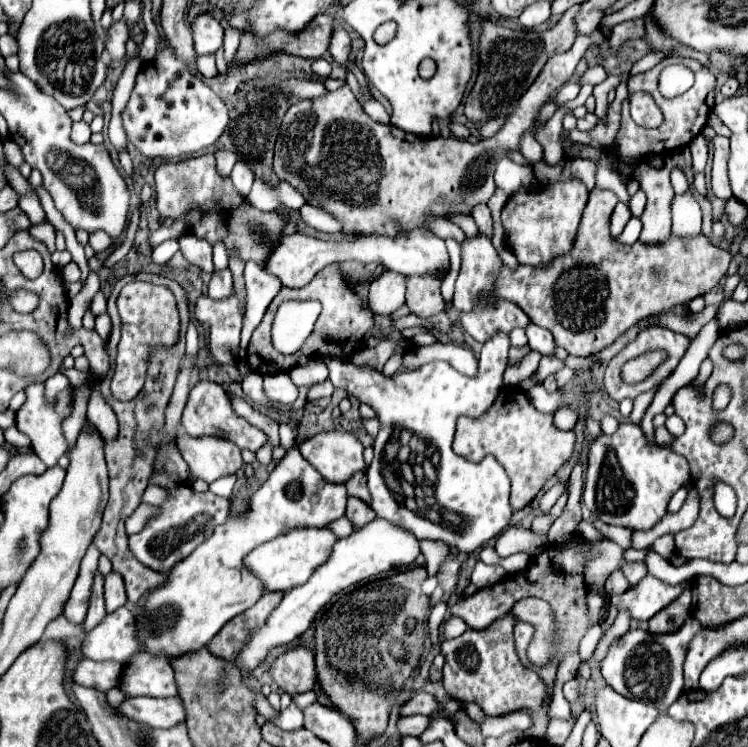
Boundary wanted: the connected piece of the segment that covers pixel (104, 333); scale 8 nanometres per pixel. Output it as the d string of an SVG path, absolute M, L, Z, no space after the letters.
M99 314L95 318L95 330L97 334L103 338L103 340L109 340L109 332L111 332L111 320L109 320L109 314Z

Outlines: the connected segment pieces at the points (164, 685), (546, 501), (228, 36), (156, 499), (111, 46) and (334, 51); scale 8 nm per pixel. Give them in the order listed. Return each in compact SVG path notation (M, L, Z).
M139 652L123 668L125 676L121 676L119 690L125 696L153 696L153 698L177 696L177 684L169 660Z
M559 482L545 492L539 501L539 509L543 512L549 512L554 503L564 492L566 485L567 482Z
M227 28L225 30L225 44L223 44L223 48L225 48L227 64L233 62L233 56L237 52L237 48L239 48L239 30L237 28Z
M148 485L142 495L141 502L159 506L167 498L167 491L155 485Z
M125 20L115 22L111 26L107 42L105 42L111 62L121 62L125 58L125 44L127 44L127 40L129 40L129 32L127 32L127 26L125 26Z
M335 26L333 38L331 38L331 46L329 46L331 56L335 58L335 62L341 64L349 64L349 54L351 54L351 36L347 34L347 30L341 26Z

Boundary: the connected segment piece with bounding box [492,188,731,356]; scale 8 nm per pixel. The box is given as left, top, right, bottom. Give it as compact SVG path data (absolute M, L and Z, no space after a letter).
M593 188L575 236L575 244L567 256L551 260L549 264L545 264L545 268L519 266L517 270L511 270L503 264L496 276L492 295L521 306L523 312L531 318L531 322L541 328L547 328L555 338L555 344L565 348L571 356L595 354L613 344L625 330L635 326L639 320L665 312L675 304L687 304L691 298L711 292L719 284L719 280L727 274L731 262L731 254L727 250L717 248L703 232L691 238L671 234L665 242L659 244L639 242L639 248L619 244L609 234L609 218L617 202L619 200L611 190Z

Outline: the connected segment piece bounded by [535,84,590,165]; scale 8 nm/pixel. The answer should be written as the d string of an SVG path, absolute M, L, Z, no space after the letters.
M590 84L581 86L577 98L559 108L537 132L535 138L543 146L545 163L555 165L563 160L562 138L560 134L563 127L562 120L566 114L573 111L576 107L583 105L582 102L586 101L586 88L590 88Z

